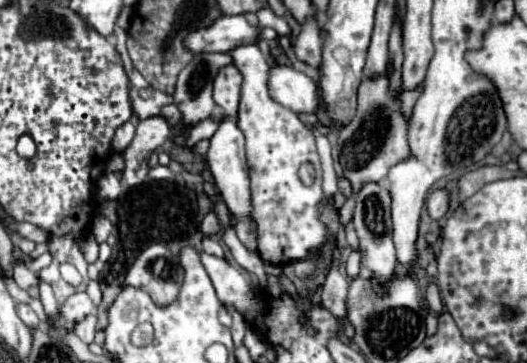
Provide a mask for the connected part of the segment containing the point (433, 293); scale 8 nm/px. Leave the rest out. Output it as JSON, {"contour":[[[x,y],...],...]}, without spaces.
{"contour":[[[430,283],[428,289],[426,289],[426,301],[428,301],[428,307],[434,311],[434,313],[440,313],[444,309],[442,305],[442,299],[440,299],[440,291],[436,287],[436,283]]]}

